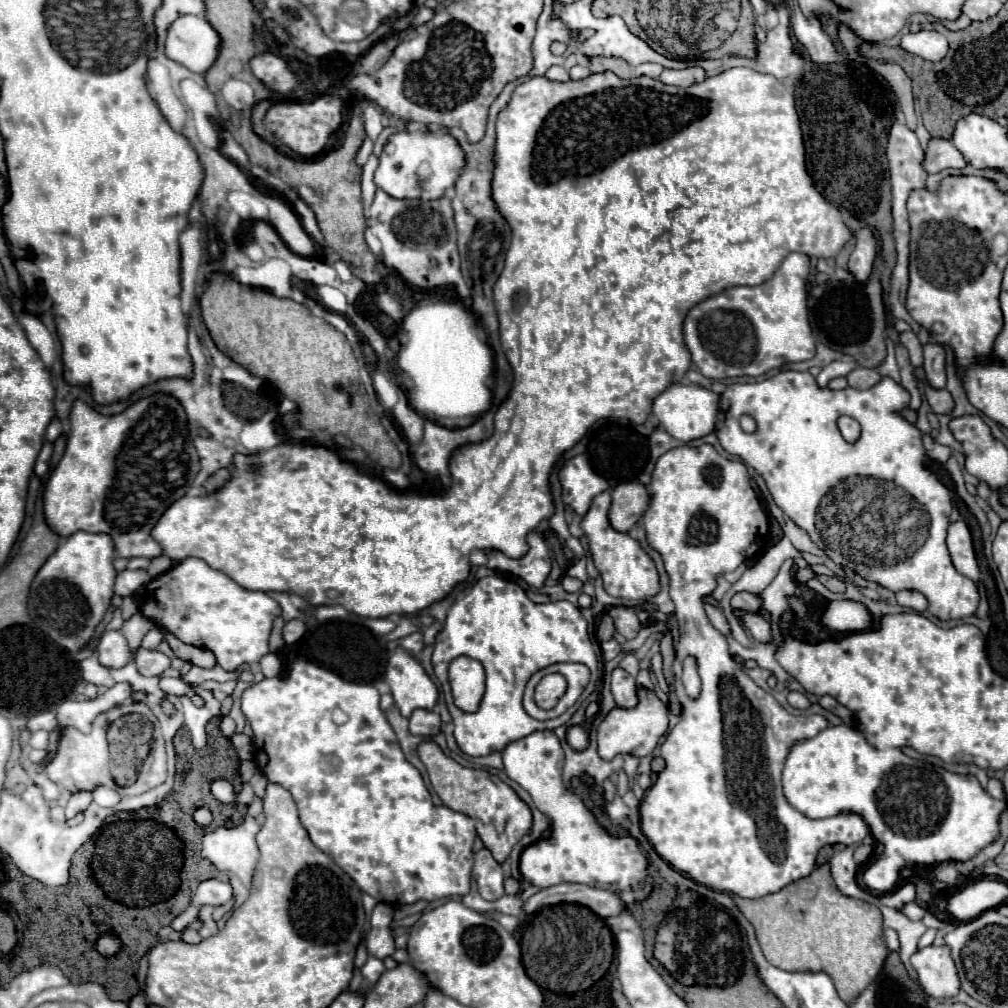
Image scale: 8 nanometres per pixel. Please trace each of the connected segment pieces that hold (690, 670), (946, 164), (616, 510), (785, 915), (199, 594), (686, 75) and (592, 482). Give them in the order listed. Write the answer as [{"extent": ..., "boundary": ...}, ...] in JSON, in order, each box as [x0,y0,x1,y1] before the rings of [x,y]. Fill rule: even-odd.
[{"extent":[683,658,701,698],"boundary":[[[687,658],[683,662],[683,684],[685,684],[685,690],[691,698],[697,698],[699,696],[699,690],[701,690],[701,680],[697,676],[697,666],[695,666],[695,660],[693,658]]]},{"extent":[923,138,964,172],"boundary":[[[931,138],[925,150],[923,168],[927,172],[939,172],[943,168],[964,168],[959,166],[959,150],[945,138]]]},{"extent":[609,482,651,532],"boundary":[[[623,482],[611,492],[613,504],[609,510],[611,526],[619,532],[631,530],[651,502],[651,494],[641,482]]]},{"extent":[733,864,889,1002],"boundary":[[[829,864],[813,870],[811,876],[787,884],[769,896],[747,900],[733,896],[739,910],[757,930],[757,940],[765,958],[787,972],[823,970],[831,976],[843,1002],[853,1002],[883,970],[883,958],[889,950],[883,940],[883,918],[879,908],[839,894],[833,884]]]},{"extent":[135,558,281,672],"boundary":[[[185,558],[173,564],[145,586],[157,588],[153,592],[153,604],[149,600],[143,602],[137,590],[135,596],[143,616],[175,634],[181,642],[211,650],[223,670],[235,672],[241,664],[257,664],[269,652],[269,634],[275,618],[281,616],[281,606],[265,592],[243,590],[229,576],[209,568],[199,558]]]},{"extent":[659,66,705,86],"boundary":[[[691,66],[683,70],[667,68],[663,70],[659,80],[665,84],[673,84],[673,86],[691,86],[691,84],[699,84],[705,80],[705,70],[701,66]]]},{"extent":[559,454,609,514],"boundary":[[[585,454],[571,458],[559,472],[559,480],[563,484],[563,500],[569,504],[577,514],[587,514],[593,498],[609,488],[607,480],[589,464]]]}]

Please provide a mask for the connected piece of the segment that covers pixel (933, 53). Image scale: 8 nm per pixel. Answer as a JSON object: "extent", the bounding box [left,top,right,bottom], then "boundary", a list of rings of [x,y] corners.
{"extent":[901,30,949,62],"boundary":[[[919,30],[913,34],[907,34],[901,38],[901,48],[921,56],[923,60],[929,62],[939,62],[947,56],[949,44],[947,38],[941,32],[935,30]]]}

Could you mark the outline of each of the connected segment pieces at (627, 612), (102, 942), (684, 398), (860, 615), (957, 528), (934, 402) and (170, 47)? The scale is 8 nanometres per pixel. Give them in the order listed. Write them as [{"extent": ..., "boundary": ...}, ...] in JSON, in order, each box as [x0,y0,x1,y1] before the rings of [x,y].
[{"extent":[607,606,641,640],"boundary":[[[613,606],[613,608],[607,610],[607,614],[613,618],[617,632],[619,632],[625,640],[631,640],[631,638],[637,636],[641,624],[639,624],[639,618],[637,618],[637,614],[635,614],[633,608]]]},{"extent":[97,934,117,956],"boundary":[[[107,934],[107,936],[101,936],[99,940],[97,940],[97,950],[103,954],[103,956],[109,956],[109,952],[115,952],[117,950],[117,944],[115,944],[115,936],[111,936],[111,934]]]},{"extent":[653,384,719,442],"boundary":[[[671,384],[663,394],[659,394],[653,402],[653,414],[661,422],[661,426],[677,440],[689,442],[695,438],[703,438],[715,428],[715,416],[719,410],[719,396],[703,386],[689,384],[687,388],[679,388],[685,384]]]},{"extent":[821,600,871,632],"boundary":[[[835,600],[835,602],[827,604],[821,620],[831,630],[837,630],[837,632],[857,632],[857,630],[869,628],[871,614],[859,602]]]},{"extent":[947,520,979,582],"boundary":[[[957,520],[957,522],[949,524],[947,548],[949,548],[955,570],[977,582],[979,580],[979,566],[977,566],[977,560],[975,560],[969,528],[963,520]]]},{"extent":[925,386,955,414],"boundary":[[[927,386],[925,394],[927,394],[927,402],[931,404],[935,414],[951,414],[953,412],[955,402],[947,390],[933,390]]]},{"extent":[165,14,219,74],"boundary":[[[185,14],[167,30],[165,54],[195,74],[205,74],[219,52],[219,34],[203,16]]]}]

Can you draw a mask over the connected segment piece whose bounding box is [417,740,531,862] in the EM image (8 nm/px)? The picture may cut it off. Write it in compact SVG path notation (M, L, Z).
M433 740L421 742L417 752L429 772L431 786L443 804L451 810L471 816L477 824L477 834L483 840L485 848L491 850L497 862L503 862L509 856L511 848L531 830L531 808L503 780L487 774L487 770L475 770L457 764Z

